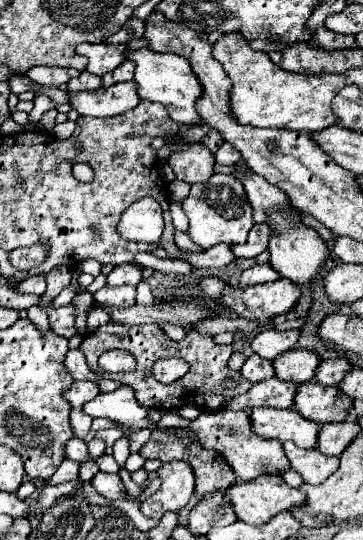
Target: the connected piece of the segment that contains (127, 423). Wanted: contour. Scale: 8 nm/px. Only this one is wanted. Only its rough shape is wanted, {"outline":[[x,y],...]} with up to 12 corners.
{"outline":[[123,386],[83,406],[91,418],[109,418],[123,428],[155,428],[135,392]]}

